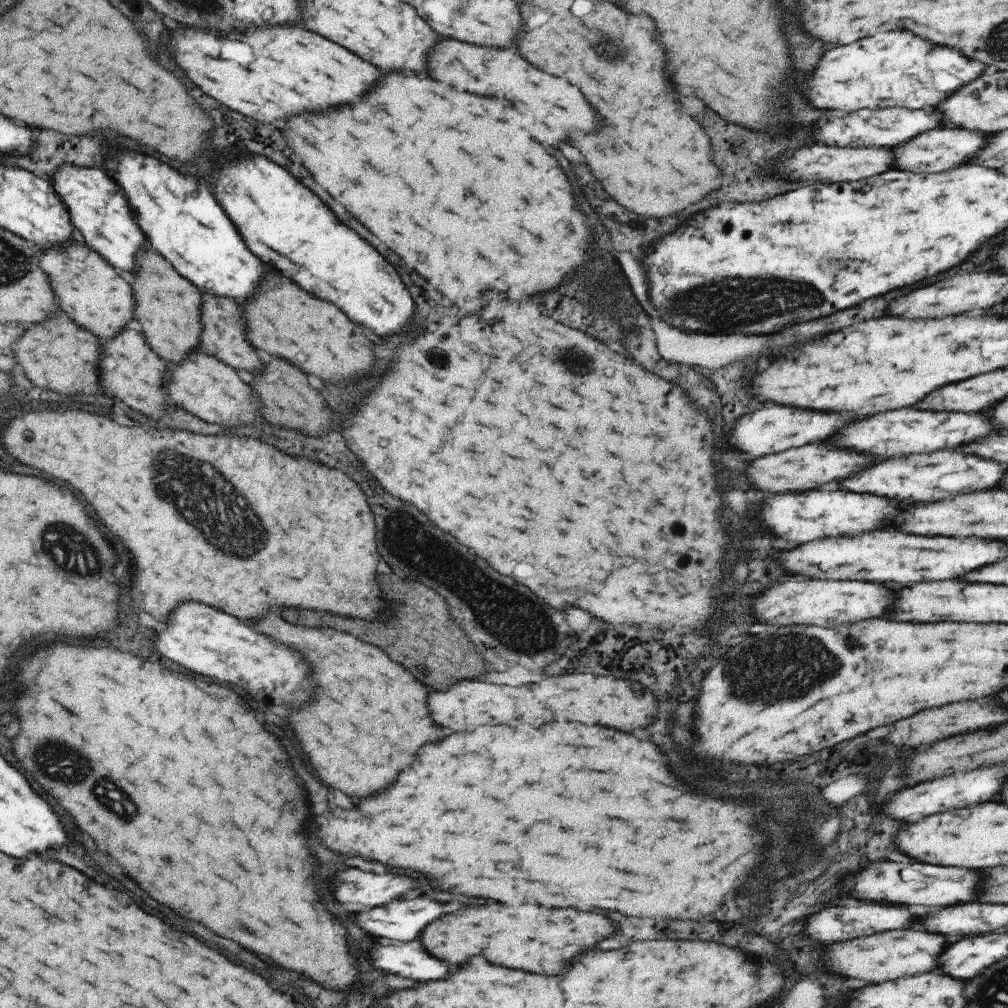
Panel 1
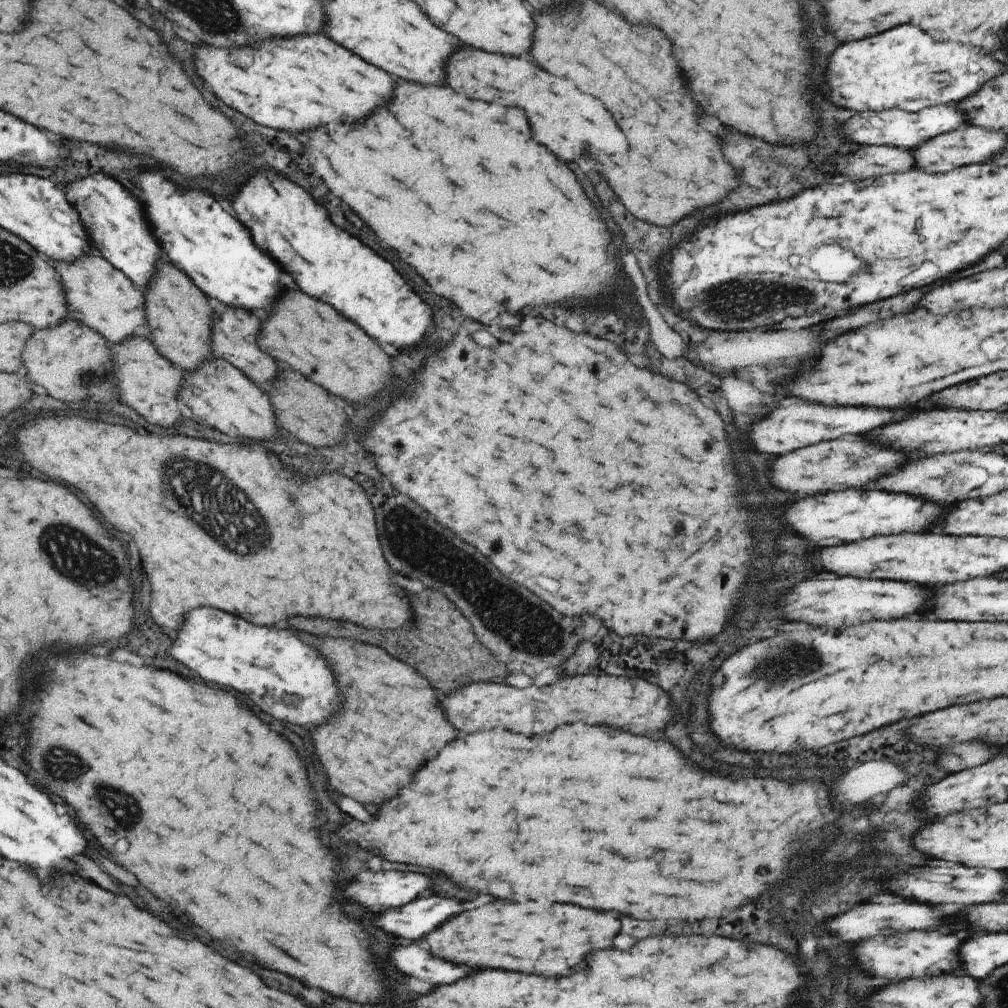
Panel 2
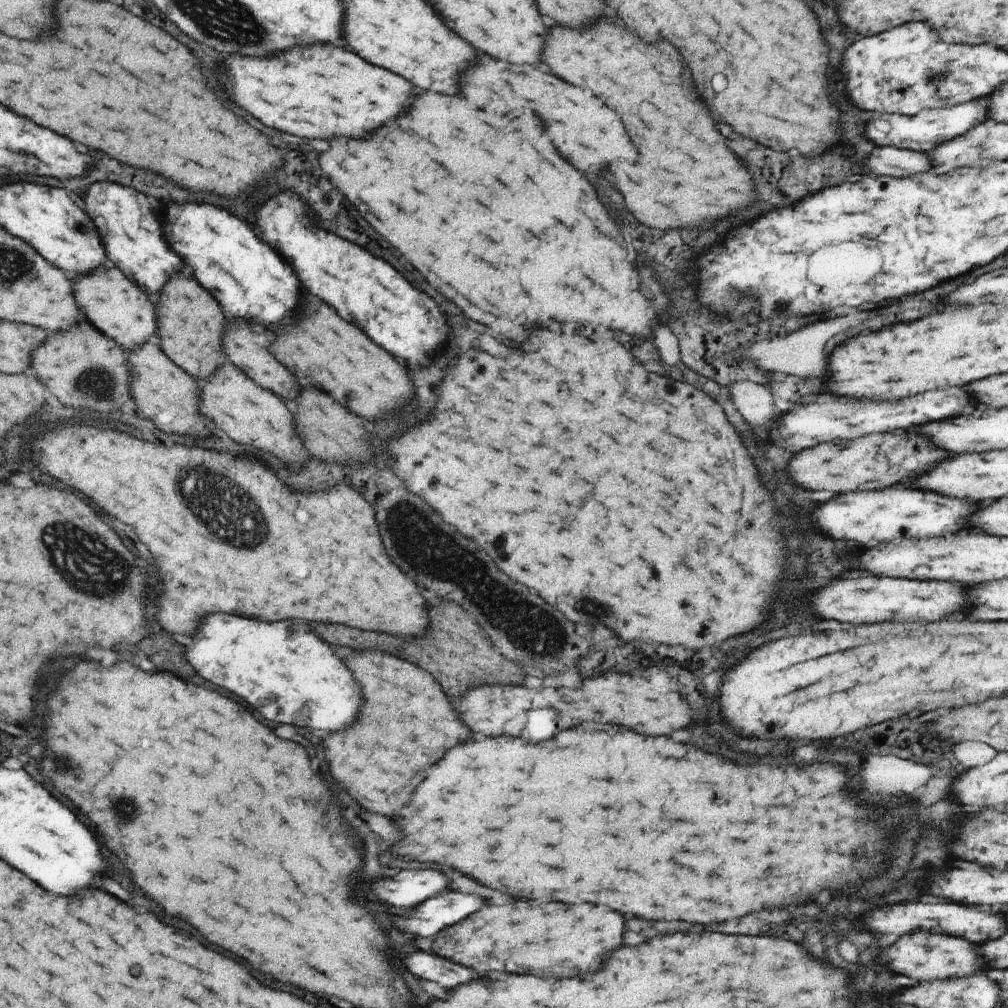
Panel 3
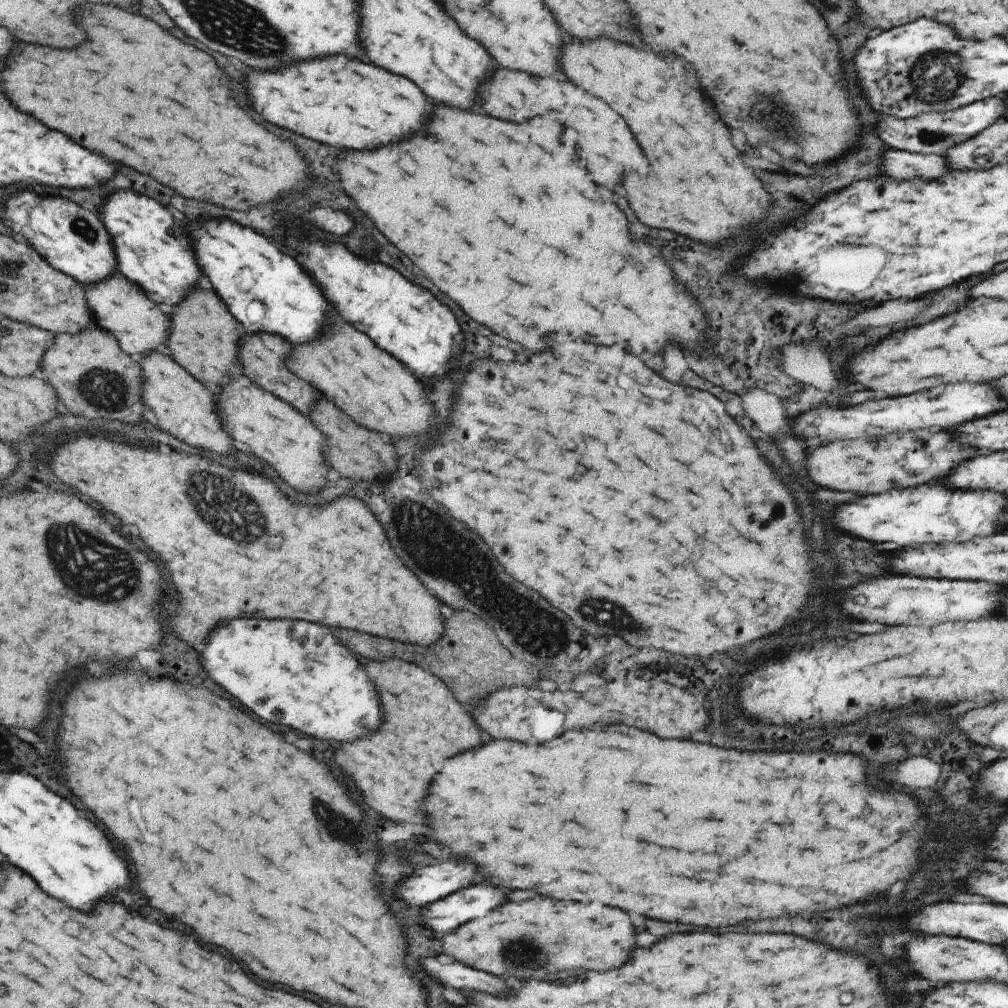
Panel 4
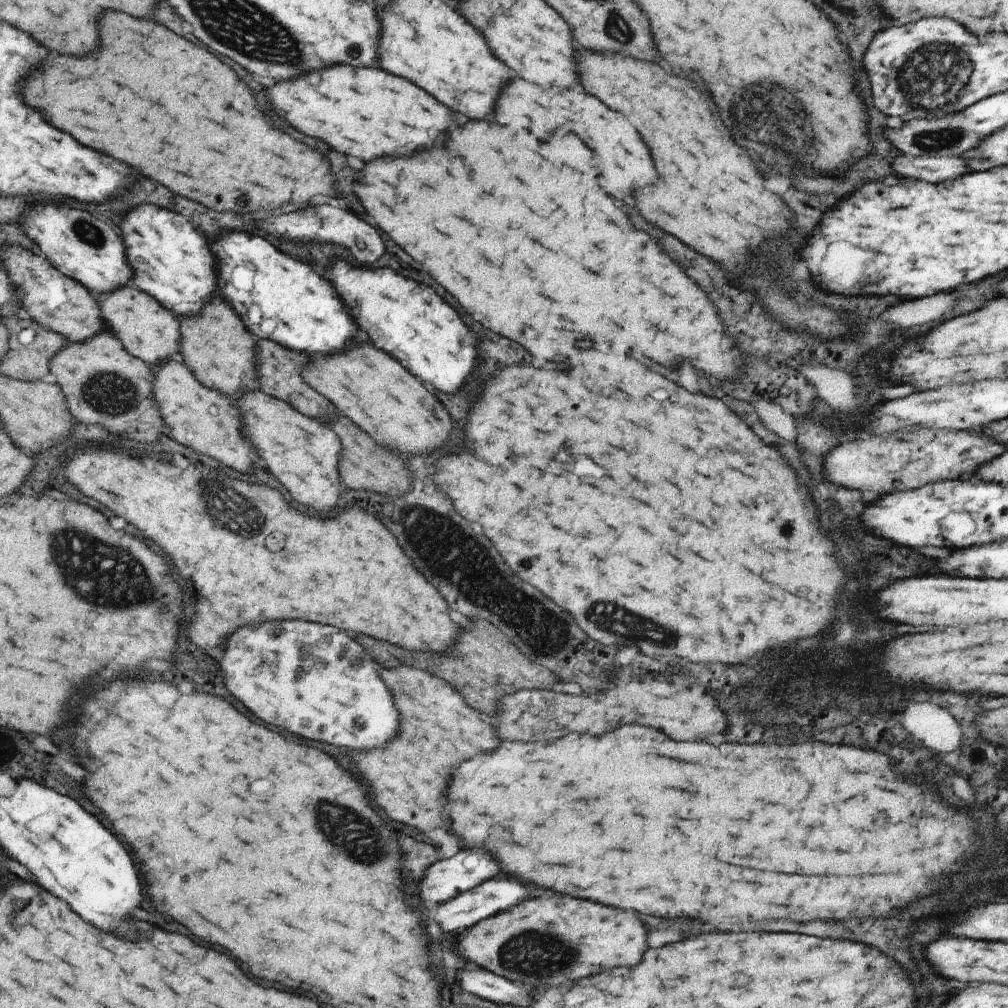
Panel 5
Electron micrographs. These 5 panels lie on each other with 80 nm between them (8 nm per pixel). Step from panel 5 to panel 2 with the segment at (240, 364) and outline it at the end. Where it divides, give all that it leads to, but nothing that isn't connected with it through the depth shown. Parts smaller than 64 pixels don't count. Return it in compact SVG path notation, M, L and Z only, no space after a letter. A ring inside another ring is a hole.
M161 262L159 266L154 266L155 270L152 277L146 282L143 291L144 310L146 316L147 328L149 332L147 338L155 347L155 350L166 358L174 367L182 372L190 373L203 359L211 357L210 352L210 320L212 317L212 308L207 304L204 294L193 286L193 282L170 262Z

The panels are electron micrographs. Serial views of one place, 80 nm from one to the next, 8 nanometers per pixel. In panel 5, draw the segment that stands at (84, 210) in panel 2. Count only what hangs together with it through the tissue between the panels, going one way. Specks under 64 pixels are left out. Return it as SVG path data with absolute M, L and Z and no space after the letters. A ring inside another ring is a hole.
M139 204L121 216L117 226L121 230L117 234L121 234L126 263L131 269L131 284L179 317L197 314L215 292L215 272L211 252L191 224L171 210Z

